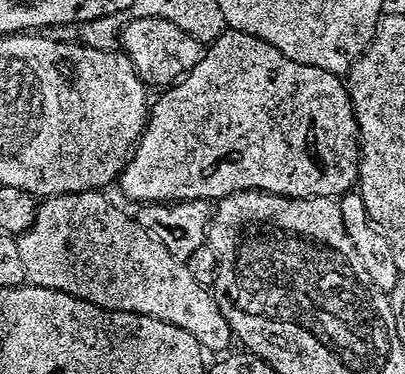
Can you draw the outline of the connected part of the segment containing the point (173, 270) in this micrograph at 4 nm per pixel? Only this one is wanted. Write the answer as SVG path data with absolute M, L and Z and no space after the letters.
M95 190L47 196L37 205L35 220L26 232L17 237L27 281L35 288L60 290L64 294L72 294L72 298L92 302L97 308L106 308L110 312L144 314L172 322L172 326L188 330L188 334L192 334L192 338L196 338L198 345L207 353L225 353L229 349L226 347L232 344L232 333L214 300L213 291L207 285L196 282L186 261L168 254L160 238L144 230L131 213L129 216L121 212L106 194L105 191Z

